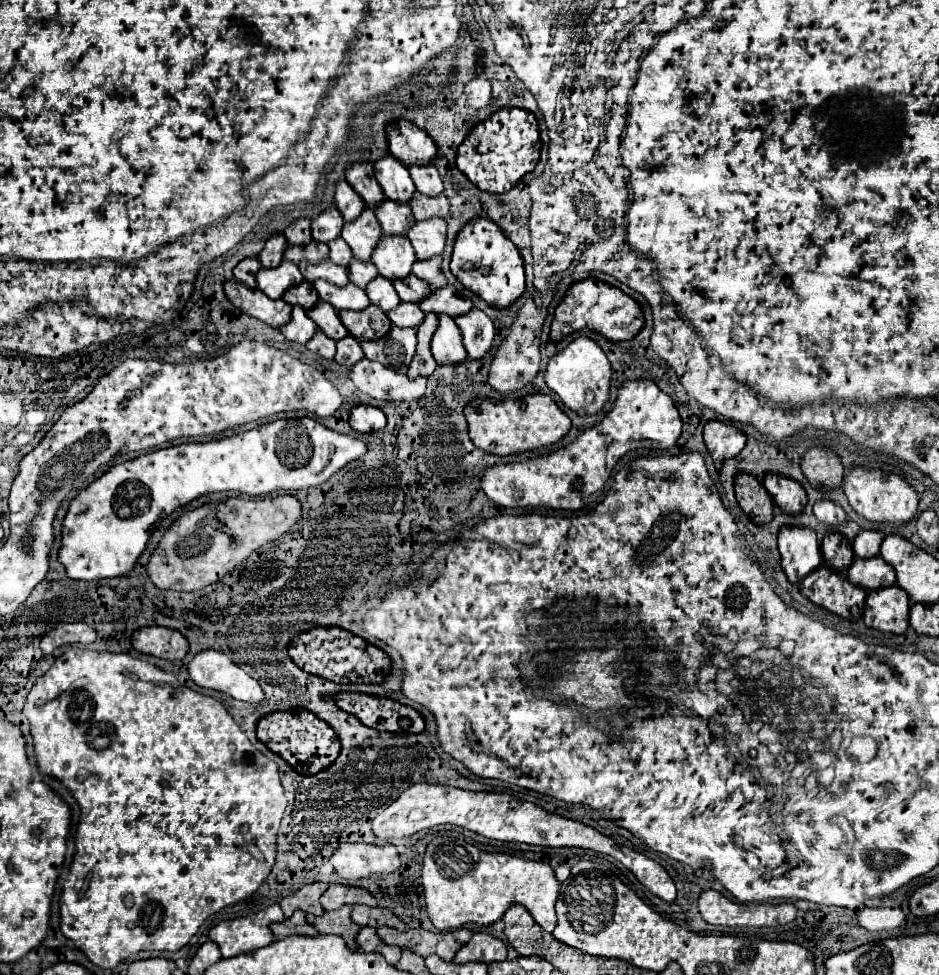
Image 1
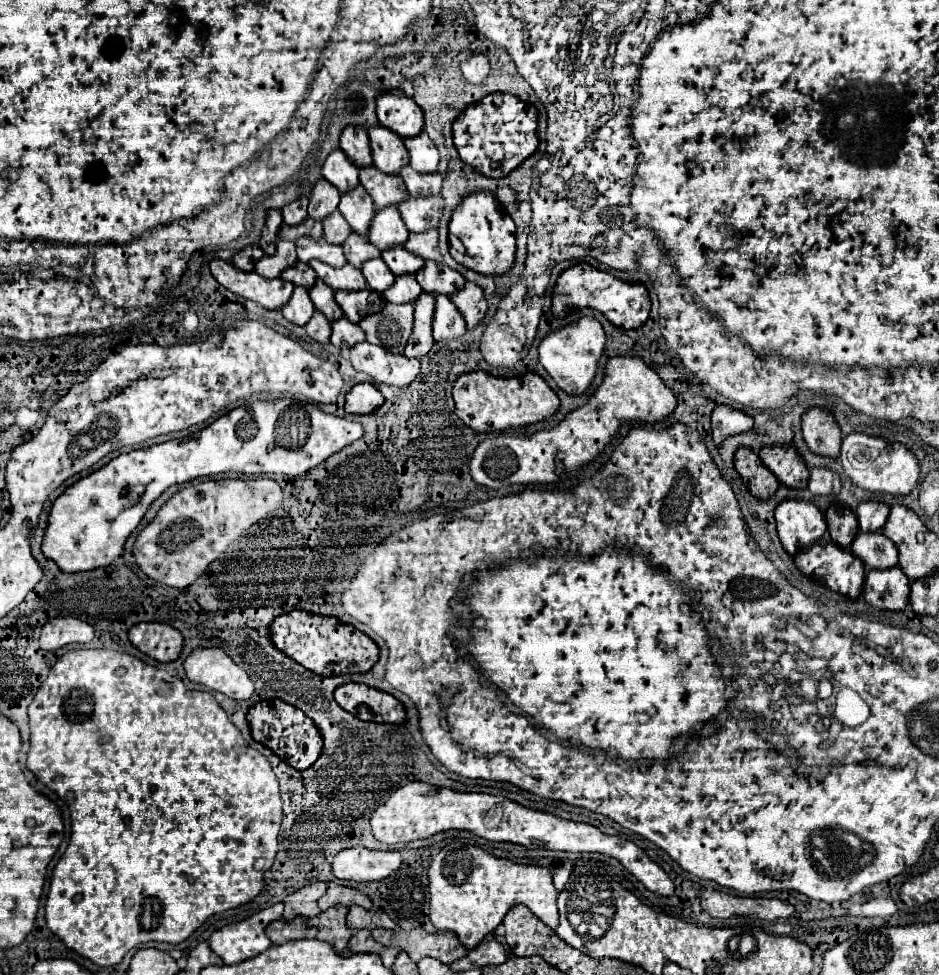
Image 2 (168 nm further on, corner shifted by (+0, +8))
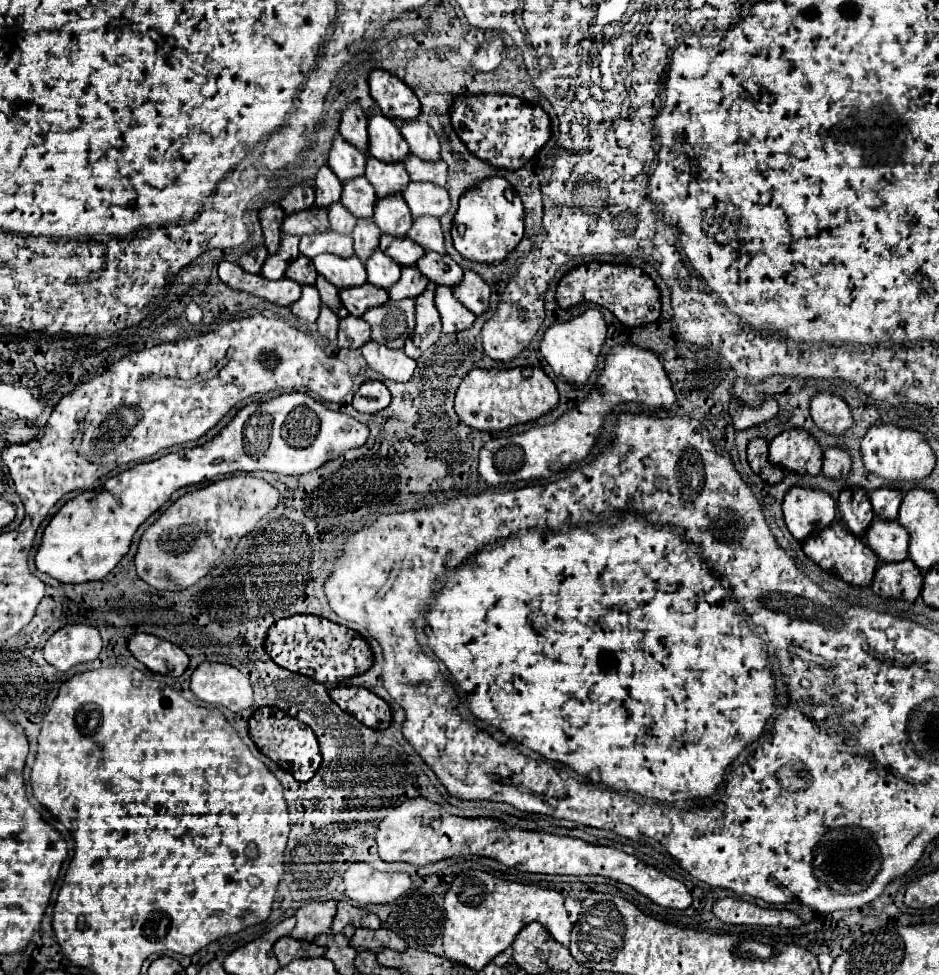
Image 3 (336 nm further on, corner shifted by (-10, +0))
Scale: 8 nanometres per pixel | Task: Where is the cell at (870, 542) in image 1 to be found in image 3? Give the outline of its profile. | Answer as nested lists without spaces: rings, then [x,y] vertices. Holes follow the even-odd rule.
[[[878,488],[870,494],[874,514],[878,518],[898,518],[898,508],[902,502],[902,492],[894,488]]]

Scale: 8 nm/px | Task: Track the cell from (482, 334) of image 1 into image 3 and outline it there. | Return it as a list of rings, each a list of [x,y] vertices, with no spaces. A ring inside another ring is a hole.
[[[464,270],[464,278],[452,288],[454,296],[474,314],[482,314],[488,308],[488,298],[490,298],[490,288],[488,284],[480,278],[480,274],[472,270]]]

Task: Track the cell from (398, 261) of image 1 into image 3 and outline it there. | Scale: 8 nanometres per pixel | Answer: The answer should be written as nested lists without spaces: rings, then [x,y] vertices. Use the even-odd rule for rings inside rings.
[[[402,192],[378,198],[372,220],[376,222],[380,232],[388,232],[392,236],[406,236],[412,224],[412,216],[408,212],[408,204],[404,204]]]

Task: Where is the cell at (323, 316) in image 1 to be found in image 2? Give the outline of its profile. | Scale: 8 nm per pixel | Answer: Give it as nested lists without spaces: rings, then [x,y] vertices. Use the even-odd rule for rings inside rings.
[[[316,280],[314,288],[310,290],[310,298],[312,298],[316,310],[322,312],[330,322],[340,320],[340,318],[344,316],[342,310],[338,308],[336,300],[334,300],[334,292],[332,292],[332,288],[326,288],[326,284],[322,284],[322,280]]]

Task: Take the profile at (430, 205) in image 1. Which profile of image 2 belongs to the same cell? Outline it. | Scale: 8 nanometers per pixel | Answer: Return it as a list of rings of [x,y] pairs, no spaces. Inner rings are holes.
[[[410,166],[402,168],[400,172],[410,196],[438,196],[442,192],[442,176],[440,172],[434,174],[418,174]]]

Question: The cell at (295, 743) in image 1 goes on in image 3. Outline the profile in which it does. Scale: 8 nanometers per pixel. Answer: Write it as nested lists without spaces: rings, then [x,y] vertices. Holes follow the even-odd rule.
[[[258,708],[248,720],[248,732],[250,732],[250,738],[254,740],[254,744],[258,746],[258,750],[264,756],[268,756],[270,760],[274,760],[280,768],[290,772],[298,782],[308,782],[320,768],[322,756],[318,752],[320,748],[318,748],[318,740],[314,736],[314,732],[306,724],[284,714],[282,710]]]

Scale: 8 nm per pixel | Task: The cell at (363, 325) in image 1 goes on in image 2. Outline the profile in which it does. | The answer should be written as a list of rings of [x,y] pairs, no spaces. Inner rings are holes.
[[[370,288],[362,292],[336,292],[336,302],[352,324],[358,324],[362,318],[376,314],[386,306],[384,296]]]

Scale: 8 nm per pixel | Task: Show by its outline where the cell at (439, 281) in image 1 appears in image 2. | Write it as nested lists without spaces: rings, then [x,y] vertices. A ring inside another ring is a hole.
[[[430,230],[430,232],[422,232],[418,236],[410,234],[410,240],[406,242],[406,250],[412,252],[414,256],[424,258],[426,262],[442,262],[442,254],[438,250],[438,230]]]

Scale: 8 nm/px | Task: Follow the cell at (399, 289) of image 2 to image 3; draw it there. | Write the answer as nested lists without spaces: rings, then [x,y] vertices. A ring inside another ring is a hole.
[[[402,266],[400,280],[388,288],[388,296],[392,300],[404,300],[404,298],[416,298],[420,292],[424,292],[428,278],[416,268],[416,266]]]

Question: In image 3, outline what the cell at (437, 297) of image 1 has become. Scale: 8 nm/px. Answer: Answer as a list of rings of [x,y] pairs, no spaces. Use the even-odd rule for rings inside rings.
[[[426,250],[426,254],[416,262],[416,266],[434,284],[454,286],[460,282],[460,276],[464,276],[464,270],[450,256],[432,250]]]

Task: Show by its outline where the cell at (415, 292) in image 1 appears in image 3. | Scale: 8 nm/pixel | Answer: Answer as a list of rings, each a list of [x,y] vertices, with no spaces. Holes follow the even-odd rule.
[[[382,234],[380,236],[380,250],[388,254],[392,260],[396,260],[400,266],[404,264],[416,264],[420,256],[424,256],[424,248],[420,248],[416,242],[412,242],[408,236],[390,236]]]

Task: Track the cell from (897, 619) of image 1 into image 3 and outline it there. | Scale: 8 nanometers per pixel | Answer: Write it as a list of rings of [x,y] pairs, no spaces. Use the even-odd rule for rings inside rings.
[[[904,558],[900,562],[886,562],[876,568],[872,588],[882,598],[902,598],[914,602],[922,590],[922,572]]]

